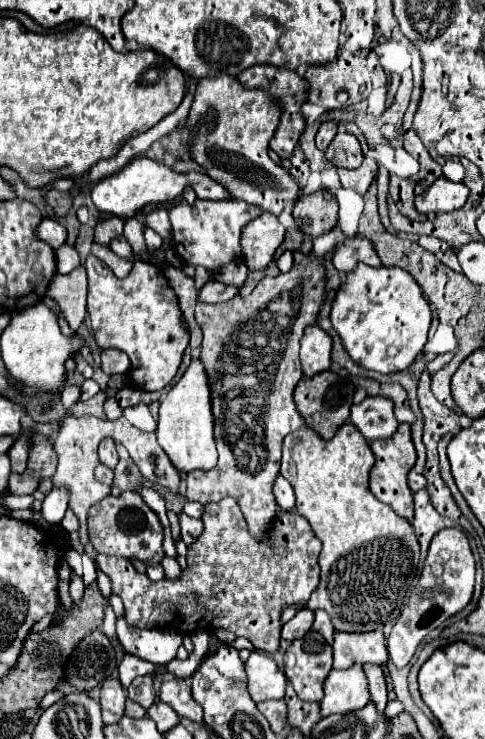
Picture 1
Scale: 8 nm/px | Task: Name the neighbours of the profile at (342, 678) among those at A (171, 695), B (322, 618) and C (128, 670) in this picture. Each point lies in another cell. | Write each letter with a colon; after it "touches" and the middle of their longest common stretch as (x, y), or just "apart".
A: apart
B: apart
C: apart

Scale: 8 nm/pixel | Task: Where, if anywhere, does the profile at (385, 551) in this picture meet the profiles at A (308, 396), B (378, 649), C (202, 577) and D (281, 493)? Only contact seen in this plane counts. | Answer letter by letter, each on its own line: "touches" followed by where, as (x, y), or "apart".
A: touches (323, 437)
B: touches (358, 631)
C: touches (318, 554)
D: touches (293, 489)

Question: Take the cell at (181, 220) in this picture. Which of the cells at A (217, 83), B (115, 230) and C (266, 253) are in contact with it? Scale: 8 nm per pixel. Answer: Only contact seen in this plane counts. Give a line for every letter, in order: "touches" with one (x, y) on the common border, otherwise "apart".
A: touches (248, 203)
B: apart
C: touches (240, 235)

